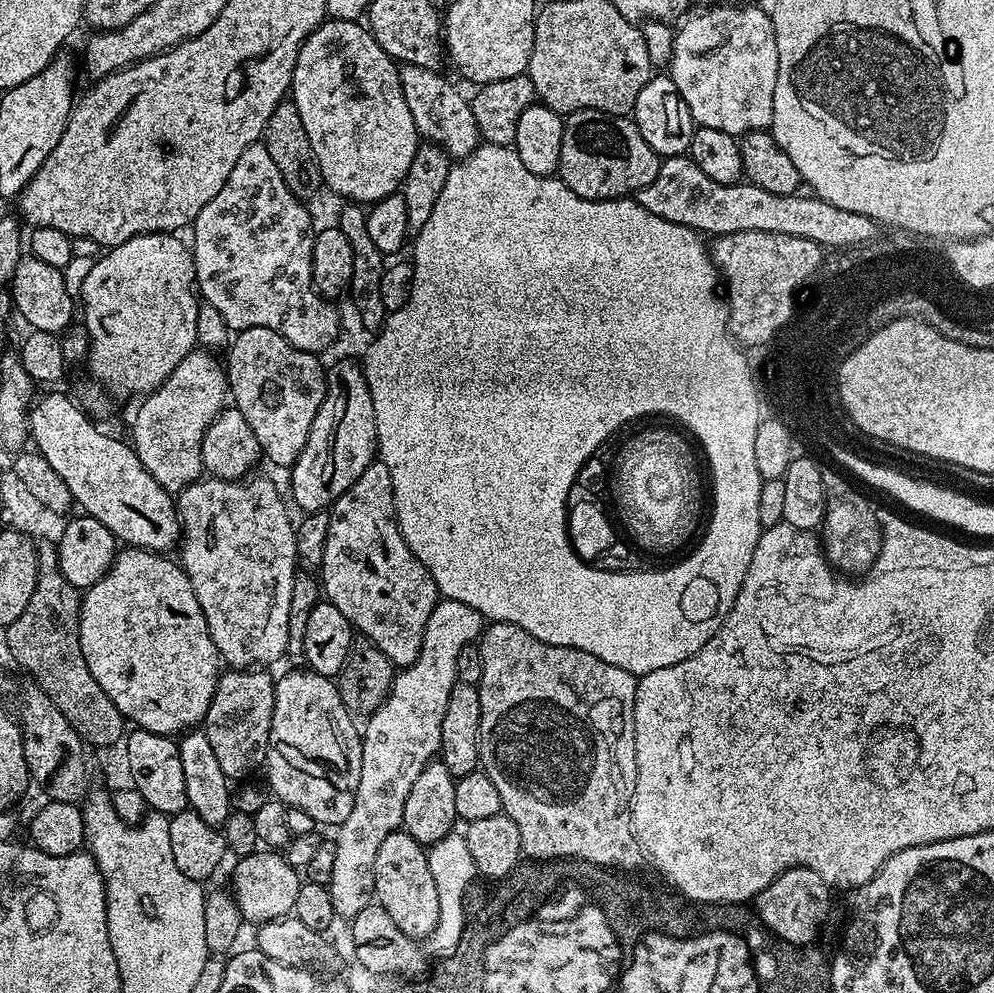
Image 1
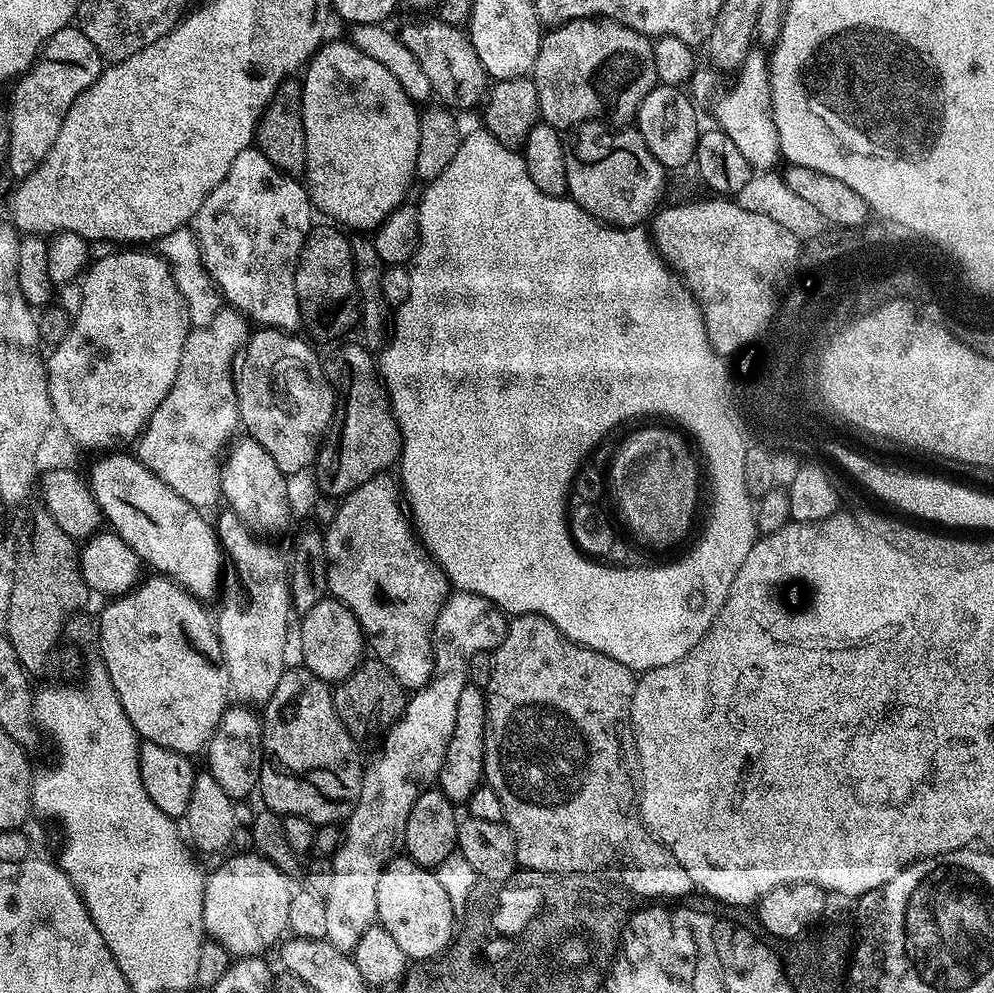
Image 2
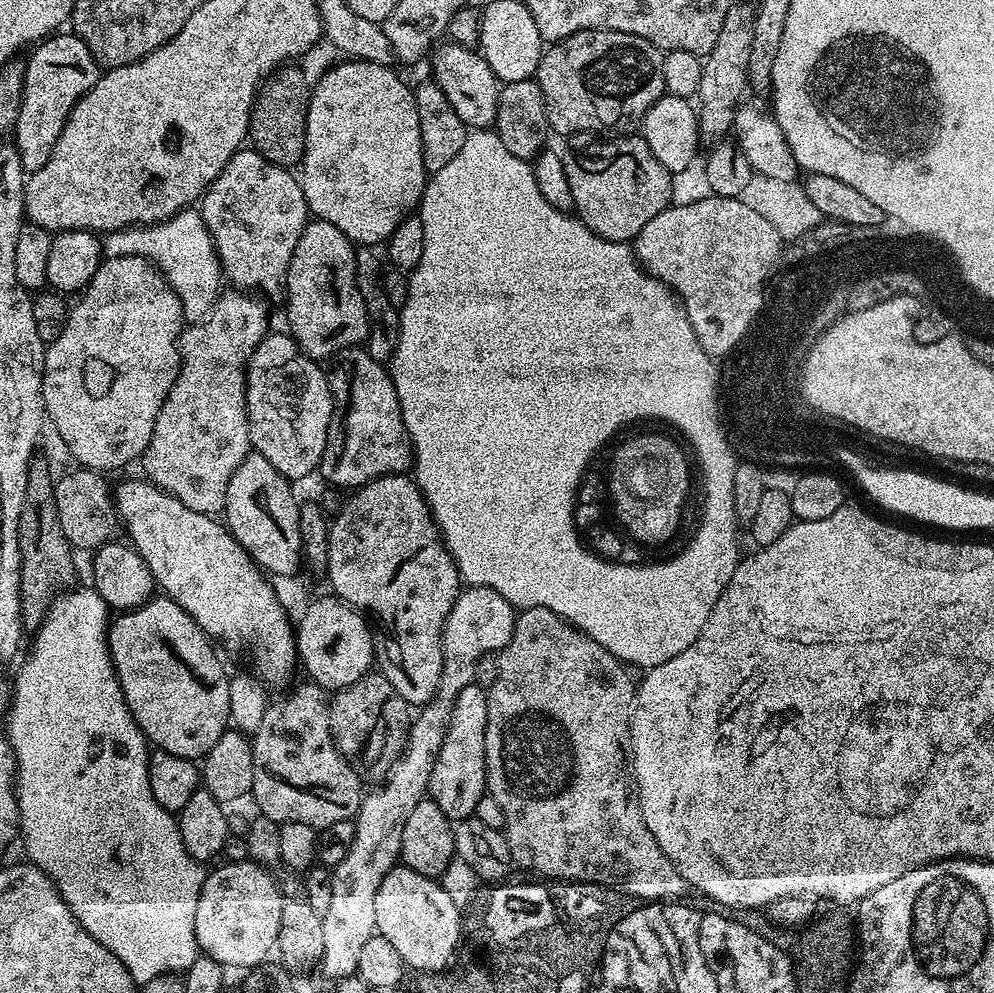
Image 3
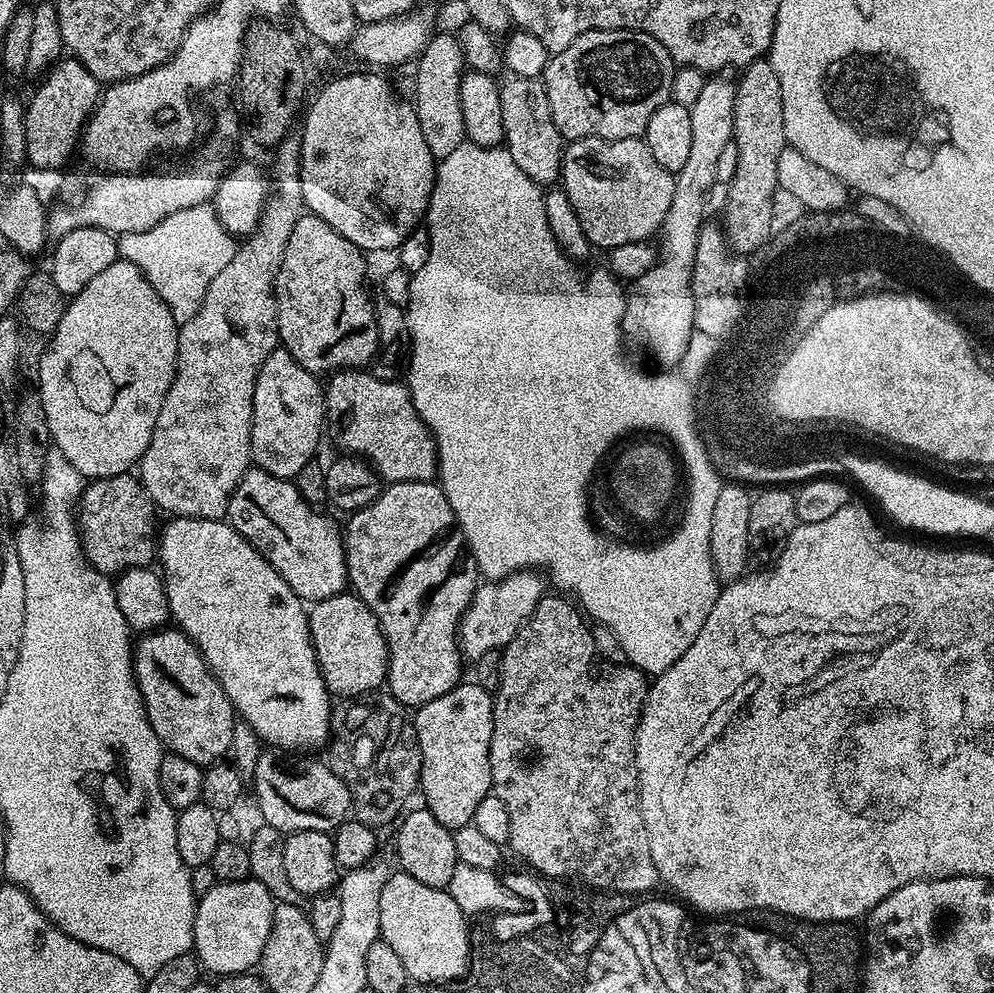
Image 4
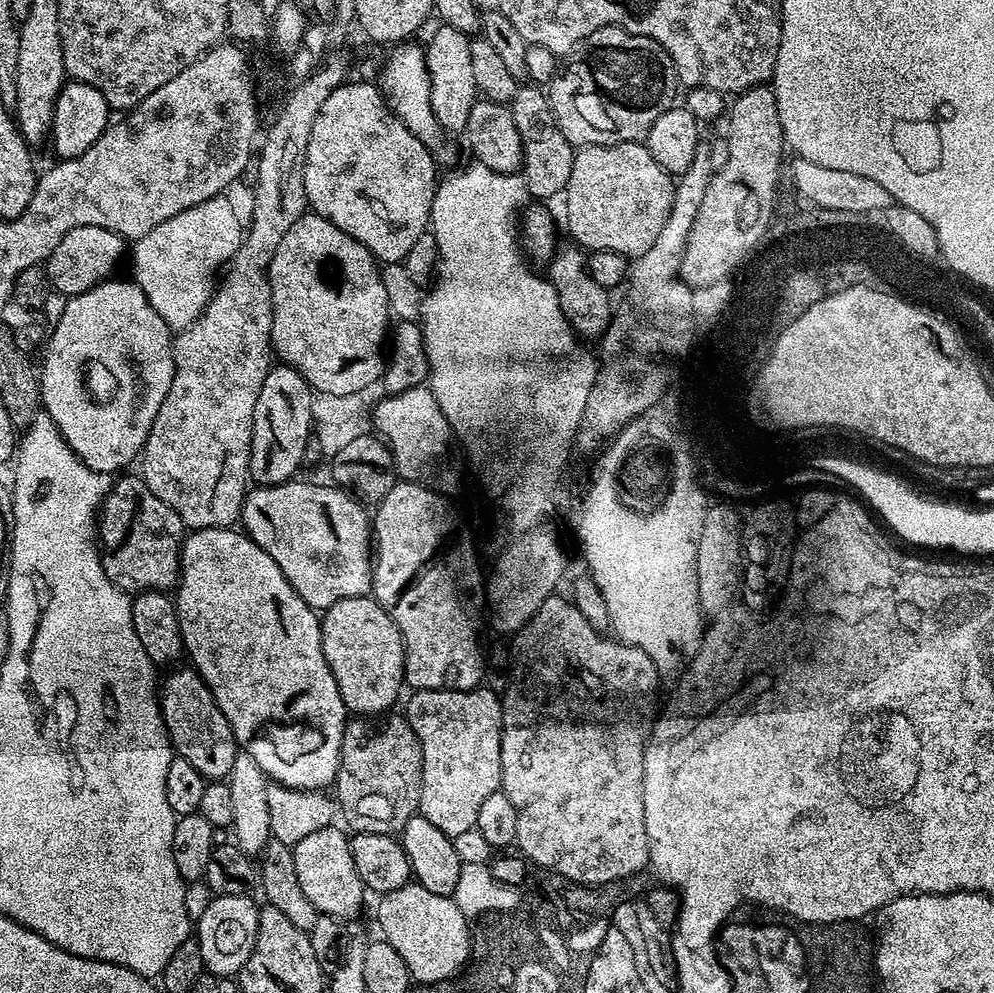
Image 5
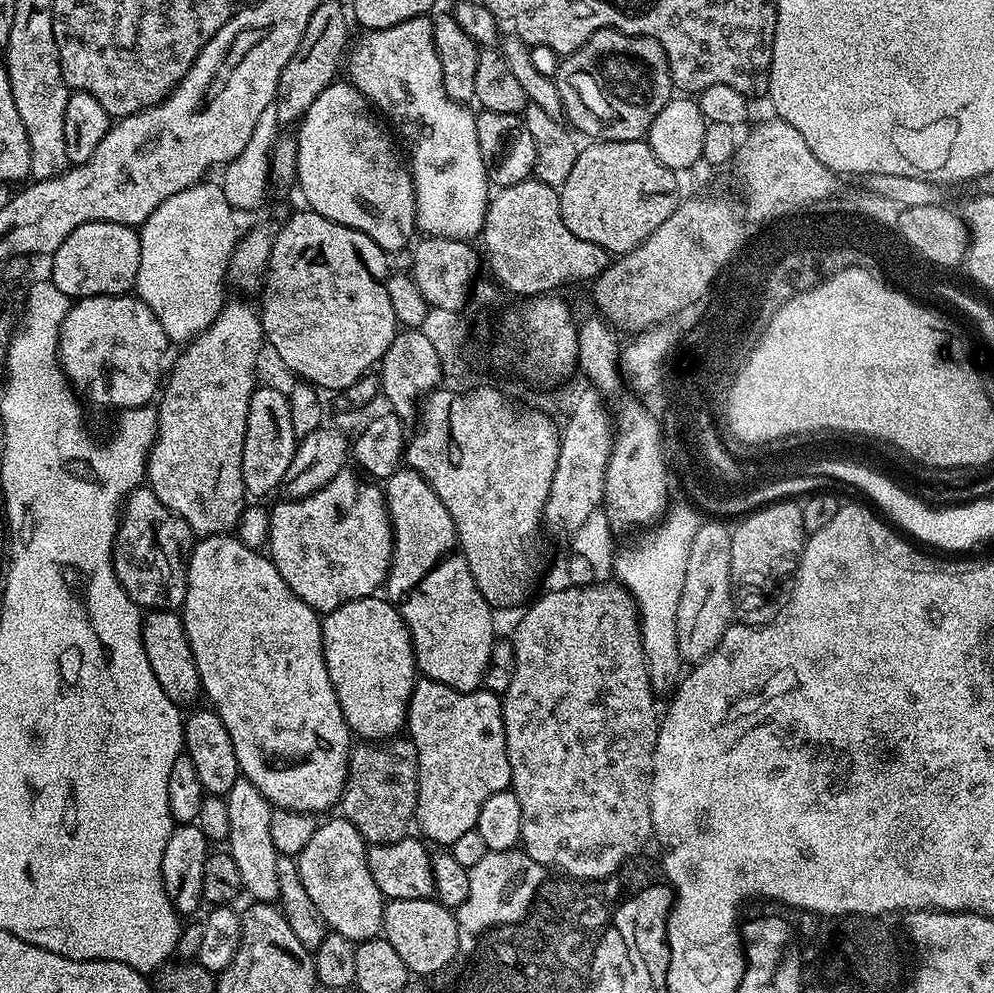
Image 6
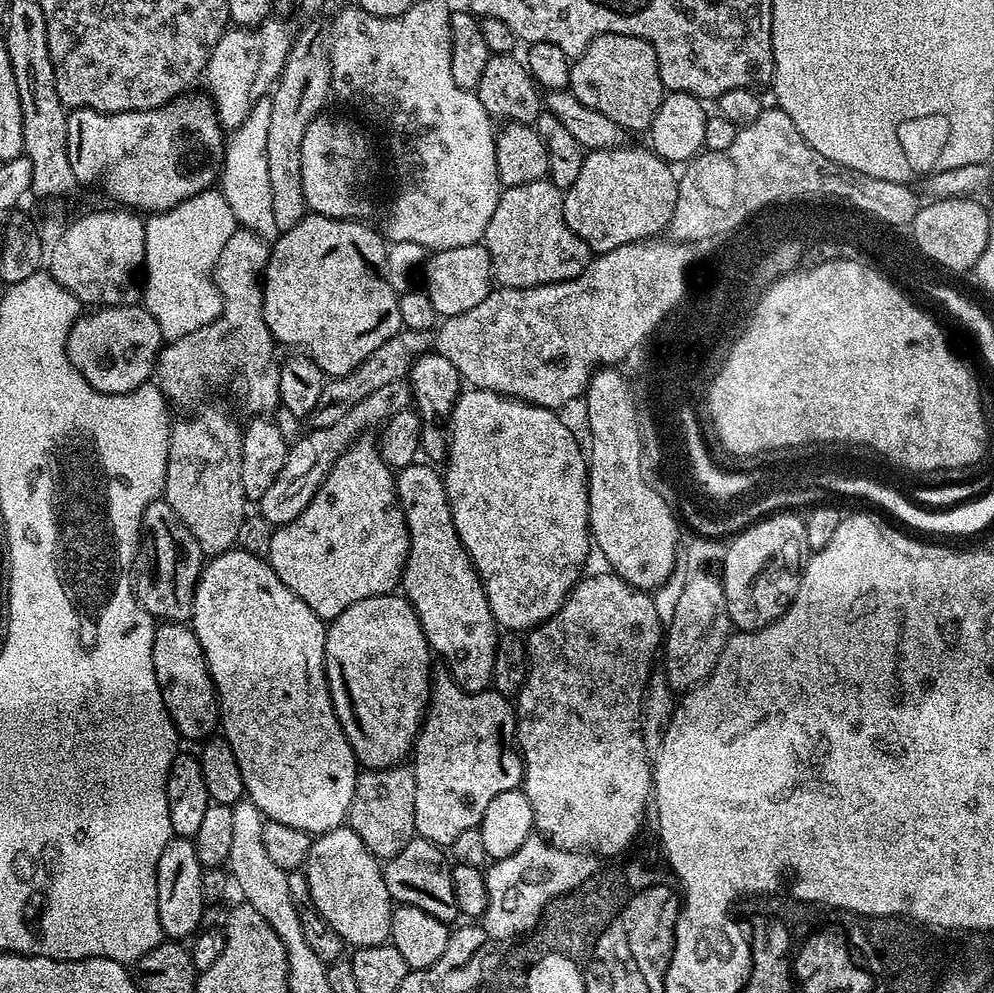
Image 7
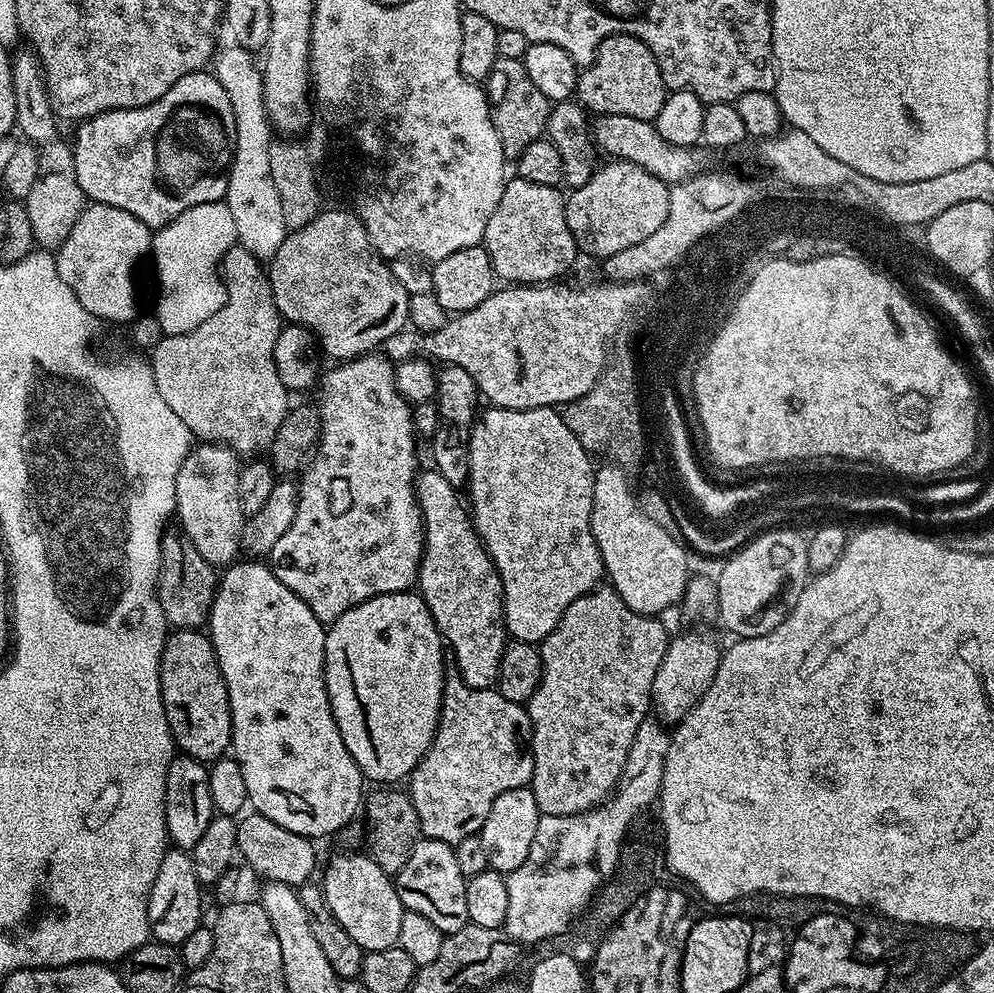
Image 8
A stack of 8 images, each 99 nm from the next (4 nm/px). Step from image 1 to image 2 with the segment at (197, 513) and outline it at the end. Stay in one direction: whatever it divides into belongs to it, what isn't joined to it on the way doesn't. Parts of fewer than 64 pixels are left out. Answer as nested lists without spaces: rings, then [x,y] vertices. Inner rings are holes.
[[[224,510],[224,513],[214,521],[214,531],[223,555],[232,559],[232,568],[240,579],[241,596],[228,596],[220,604],[220,609],[214,612],[216,633],[220,639],[222,658],[228,675],[228,687],[231,695],[237,701],[248,706],[262,706],[274,694],[274,686],[278,686],[278,678],[282,678],[286,661],[284,655],[288,652],[288,616],[289,603],[289,561],[272,544],[267,544],[248,524],[235,512]]]

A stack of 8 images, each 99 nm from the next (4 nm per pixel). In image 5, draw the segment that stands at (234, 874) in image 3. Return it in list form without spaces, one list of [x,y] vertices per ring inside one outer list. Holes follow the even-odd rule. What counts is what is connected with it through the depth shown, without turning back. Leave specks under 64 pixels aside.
[[[213,895],[212,901],[200,912],[200,920],[195,921],[194,937],[200,943],[202,962],[208,972],[219,976],[235,977],[246,966],[250,954],[254,950],[254,942],[258,934],[258,914],[260,908],[252,901],[251,895],[229,896]]]

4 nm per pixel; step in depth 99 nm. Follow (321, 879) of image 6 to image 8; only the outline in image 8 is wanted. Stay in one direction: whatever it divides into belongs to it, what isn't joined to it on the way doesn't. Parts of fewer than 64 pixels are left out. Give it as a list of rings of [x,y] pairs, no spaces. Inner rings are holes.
[[[360,852],[353,856],[336,856],[329,862],[324,880],[322,879],[324,901],[326,906],[330,906],[330,914],[338,918],[338,926],[342,926],[342,930],[346,930],[346,934],[350,934],[350,938],[354,938],[354,942],[358,942],[358,946],[365,952],[397,947],[398,930],[402,927],[402,914],[406,910],[404,903],[402,898],[398,898],[393,877],[384,872],[382,866],[378,866],[378,862],[374,862],[371,856]]]

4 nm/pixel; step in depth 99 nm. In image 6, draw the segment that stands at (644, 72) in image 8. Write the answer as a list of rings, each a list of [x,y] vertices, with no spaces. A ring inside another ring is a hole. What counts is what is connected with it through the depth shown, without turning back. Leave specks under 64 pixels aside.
[[[616,28],[598,30],[578,50],[563,57],[554,79],[562,102],[571,105],[567,123],[593,141],[644,140],[658,110],[674,96],[666,50],[654,38],[631,36]]]

